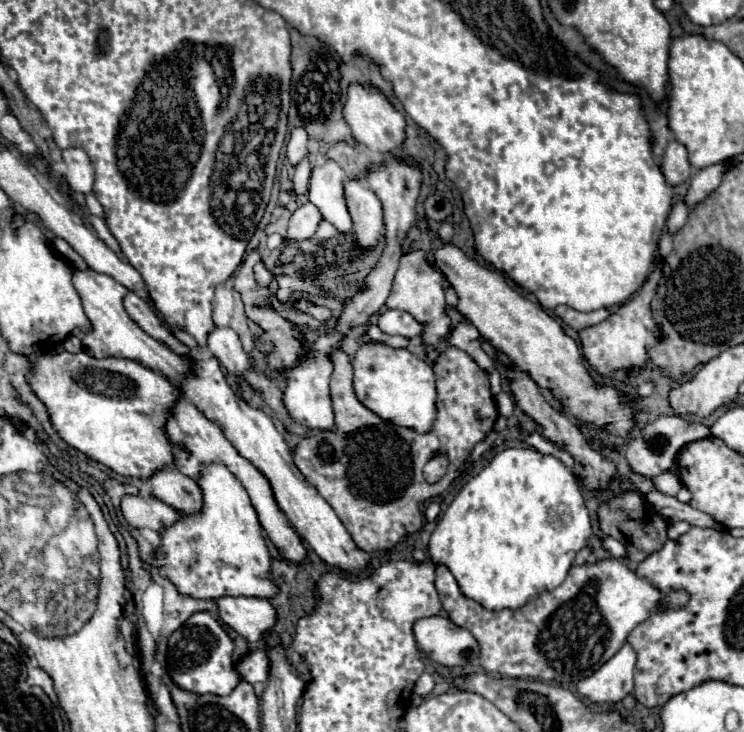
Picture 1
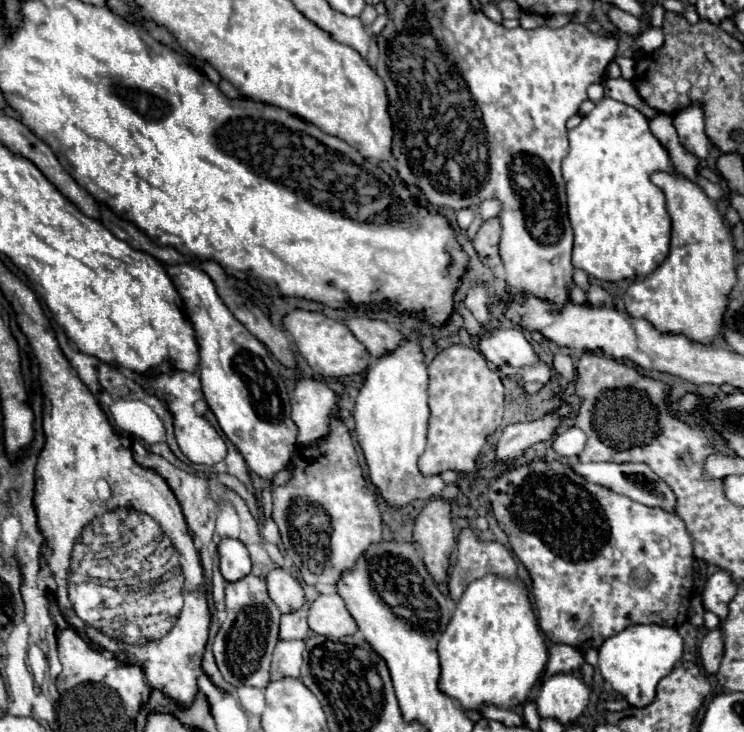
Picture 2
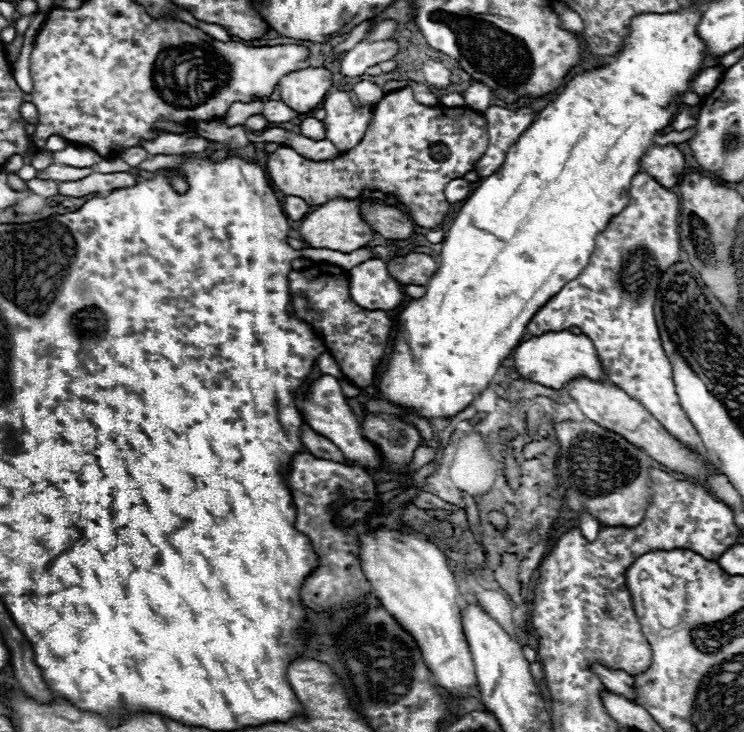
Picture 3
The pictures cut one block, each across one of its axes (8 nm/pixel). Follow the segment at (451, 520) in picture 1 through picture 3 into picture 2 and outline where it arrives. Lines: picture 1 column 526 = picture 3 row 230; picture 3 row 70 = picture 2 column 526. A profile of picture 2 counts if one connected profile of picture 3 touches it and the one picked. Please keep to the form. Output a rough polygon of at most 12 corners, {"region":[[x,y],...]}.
{"region":[[470,582],[440,636],[462,708],[524,704],[548,648],[524,582]]}

